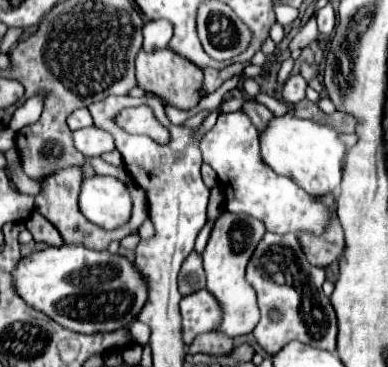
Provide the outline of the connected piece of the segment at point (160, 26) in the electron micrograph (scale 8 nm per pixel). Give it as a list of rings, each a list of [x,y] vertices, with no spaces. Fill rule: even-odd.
[[[158,19],[158,21],[148,21],[142,31],[144,31],[144,49],[154,51],[170,43],[174,29],[164,19]]]

